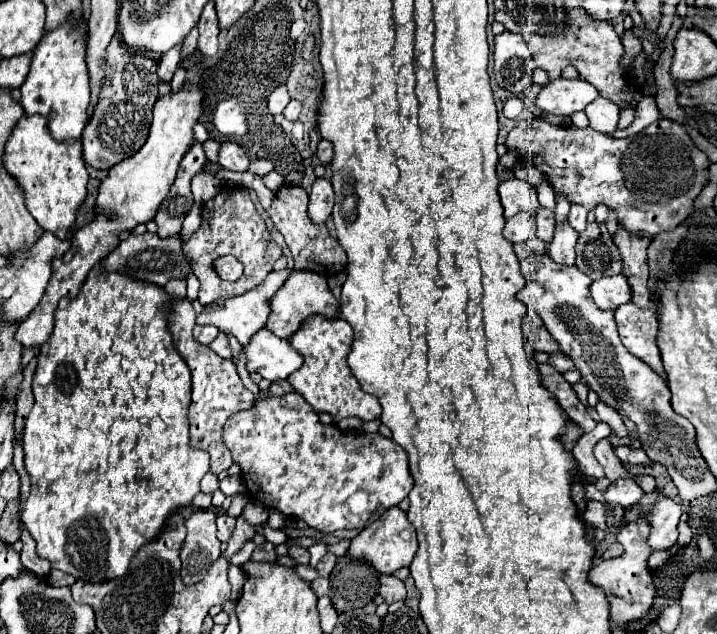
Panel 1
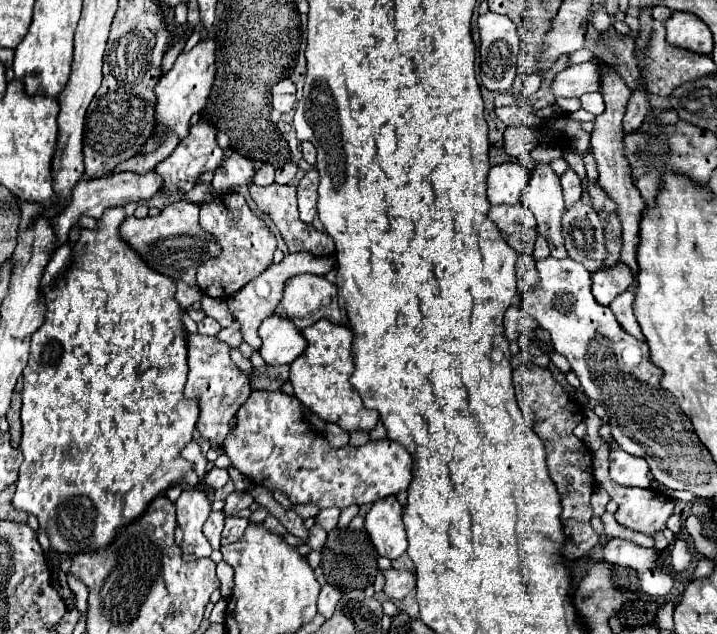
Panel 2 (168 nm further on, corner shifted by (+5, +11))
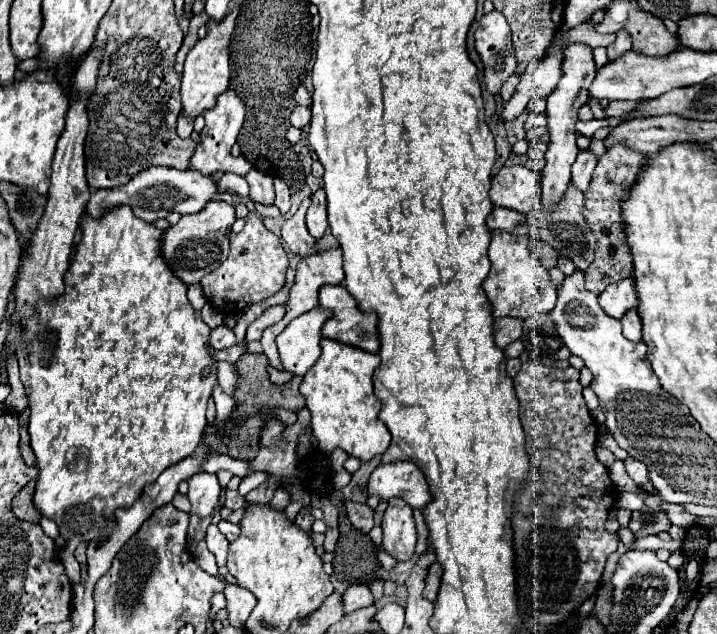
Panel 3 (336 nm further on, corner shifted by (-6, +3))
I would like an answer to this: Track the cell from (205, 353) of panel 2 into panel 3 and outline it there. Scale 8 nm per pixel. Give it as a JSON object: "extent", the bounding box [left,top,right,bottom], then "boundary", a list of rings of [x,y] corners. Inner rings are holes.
{"extent":[204,360,240,396],"boundary":[[[216,360],[208,368],[204,368],[204,378],[210,376],[210,374],[216,376],[216,384],[222,388],[224,394],[234,396],[234,390],[238,386],[238,378],[240,378],[238,372],[236,372],[236,368],[234,368],[234,364],[230,364],[230,362],[218,362]]]}

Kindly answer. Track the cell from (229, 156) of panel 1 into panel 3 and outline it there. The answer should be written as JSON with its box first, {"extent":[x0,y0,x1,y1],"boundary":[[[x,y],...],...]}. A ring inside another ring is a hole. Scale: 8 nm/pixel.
{"extent":[246,168,274,204],"boundary":[[[252,168],[246,174],[246,182],[250,186],[250,198],[252,202],[260,202],[260,204],[272,204],[274,202],[274,184],[272,184],[272,176]]]}

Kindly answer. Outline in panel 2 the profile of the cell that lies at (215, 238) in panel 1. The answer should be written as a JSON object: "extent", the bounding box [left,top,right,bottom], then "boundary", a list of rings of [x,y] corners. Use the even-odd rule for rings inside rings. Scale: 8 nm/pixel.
{"extent":[197,194,277,298],"boundary":[[[225,194],[209,204],[201,206],[201,226],[213,234],[221,246],[217,258],[207,260],[197,270],[197,286],[211,298],[229,298],[241,290],[255,276],[265,272],[273,262],[273,252],[277,248],[273,232],[257,218],[247,206],[243,194]]]}

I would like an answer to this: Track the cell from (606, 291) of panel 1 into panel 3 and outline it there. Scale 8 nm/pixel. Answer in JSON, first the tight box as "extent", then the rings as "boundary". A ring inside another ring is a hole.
{"extent":[598,278,636,318],"boundary":[[[624,278],[616,284],[610,284],[600,296],[598,296],[600,308],[612,316],[622,318],[630,308],[636,308],[636,282],[632,278]]]}

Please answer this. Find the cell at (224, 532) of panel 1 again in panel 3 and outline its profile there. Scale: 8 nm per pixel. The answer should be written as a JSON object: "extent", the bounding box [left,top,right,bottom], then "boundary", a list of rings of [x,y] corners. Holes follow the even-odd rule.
{"extent":[206,524,228,566],"boundary":[[[210,524],[210,526],[208,526],[208,532],[206,532],[206,542],[208,542],[210,552],[216,556],[218,566],[226,566],[228,540],[226,540],[226,536],[224,536],[224,534],[220,534],[220,532],[218,532],[218,526],[216,526],[216,524]]]}

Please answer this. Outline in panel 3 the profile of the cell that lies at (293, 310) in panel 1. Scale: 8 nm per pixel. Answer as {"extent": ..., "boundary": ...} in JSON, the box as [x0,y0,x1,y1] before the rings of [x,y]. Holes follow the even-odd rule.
{"extent":[318,286,378,352],"boundary":[[[324,286],[320,288],[318,306],[332,312],[332,316],[322,326],[322,336],[352,344],[366,352],[378,352],[378,330],[376,316],[362,314],[356,300],[348,294],[344,286]]]}

